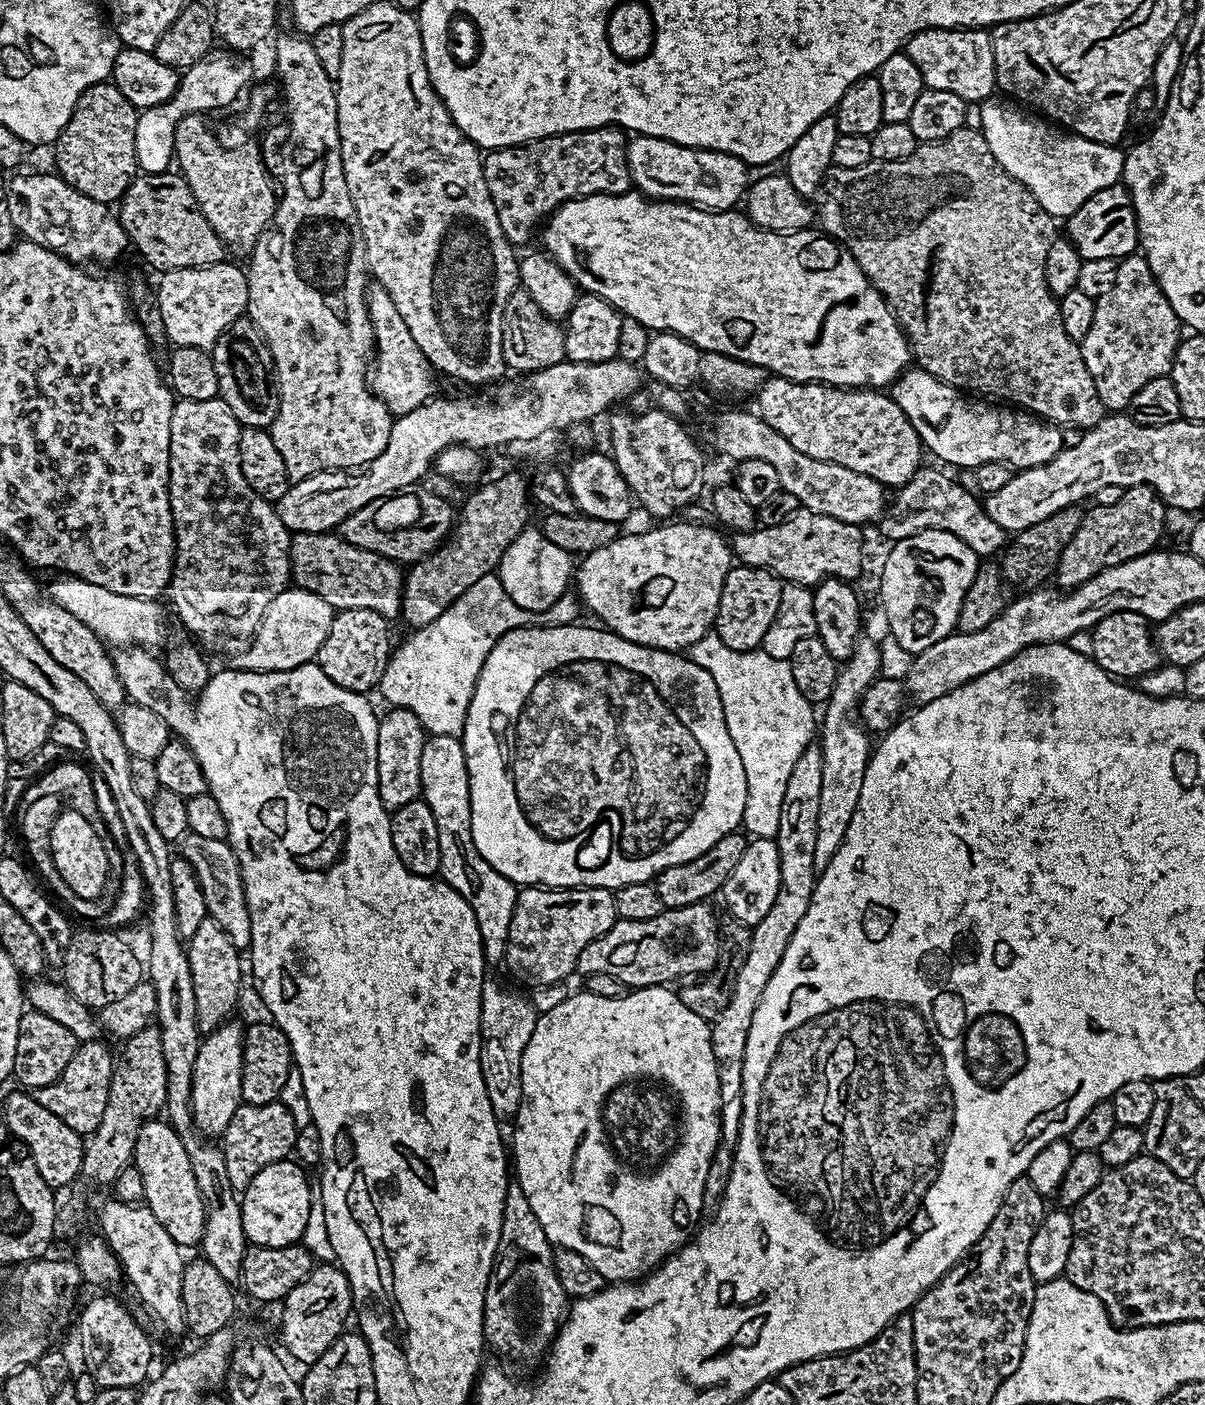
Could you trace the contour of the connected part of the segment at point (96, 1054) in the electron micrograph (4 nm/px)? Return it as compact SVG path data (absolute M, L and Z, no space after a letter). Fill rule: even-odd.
M99 1039L81 1043L76 1049L74 1058L70 1058L70 1066L62 1070L62 1074L50 1086L42 1086L35 1089L36 1101L50 1114L55 1114L57 1118L62 1118L70 1130L87 1134L94 1132L98 1122L104 1113L104 1101L108 1099L108 1084L112 1081L112 1070L114 1061L108 1053L108 1048L100 1044Z

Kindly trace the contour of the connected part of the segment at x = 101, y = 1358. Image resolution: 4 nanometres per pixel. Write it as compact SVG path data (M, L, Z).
M96 1294L96 1297L80 1312L80 1352L84 1355L83 1367L90 1373L100 1388L135 1389L149 1379L148 1367L152 1364L152 1344L144 1328L128 1313L124 1304L119 1304L112 1294Z

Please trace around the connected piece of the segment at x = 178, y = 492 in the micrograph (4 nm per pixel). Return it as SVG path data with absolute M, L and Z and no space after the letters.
M219 398L215 400L207 400L206 402L194 402L193 400L177 399L172 405L172 417L170 418L170 466L168 467L168 493L170 494L170 510L172 511L172 531L176 533L176 561L172 563L172 582L170 585L170 596L172 592L172 604L176 607L176 616L181 620L183 630L192 638L195 638L201 645L204 644L220 644L223 640L240 640L251 637L255 633L256 628L262 622L266 606L270 606L270 602L274 598L278 598L278 594L282 594L284 589L289 587L290 577L292 575L292 563L288 561L288 549L290 547L289 530L282 524L275 507L269 501L263 500L258 494L254 494L254 490L250 490L250 486L246 482L246 478L242 474L242 466L240 465L240 455L238 454L238 446L240 445L240 429L242 425L236 421L234 414L230 410L230 406L226 406L226 402Z

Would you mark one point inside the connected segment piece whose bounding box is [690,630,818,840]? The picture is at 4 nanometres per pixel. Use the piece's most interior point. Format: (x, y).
(770, 723)

